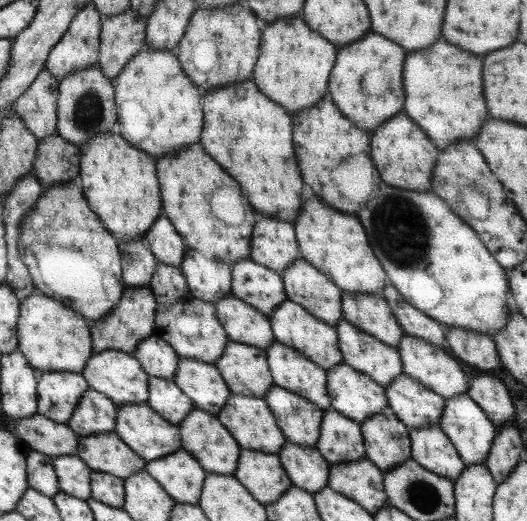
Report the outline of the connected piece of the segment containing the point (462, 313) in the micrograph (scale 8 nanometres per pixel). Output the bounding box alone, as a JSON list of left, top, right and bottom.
[355,181,511,337]

